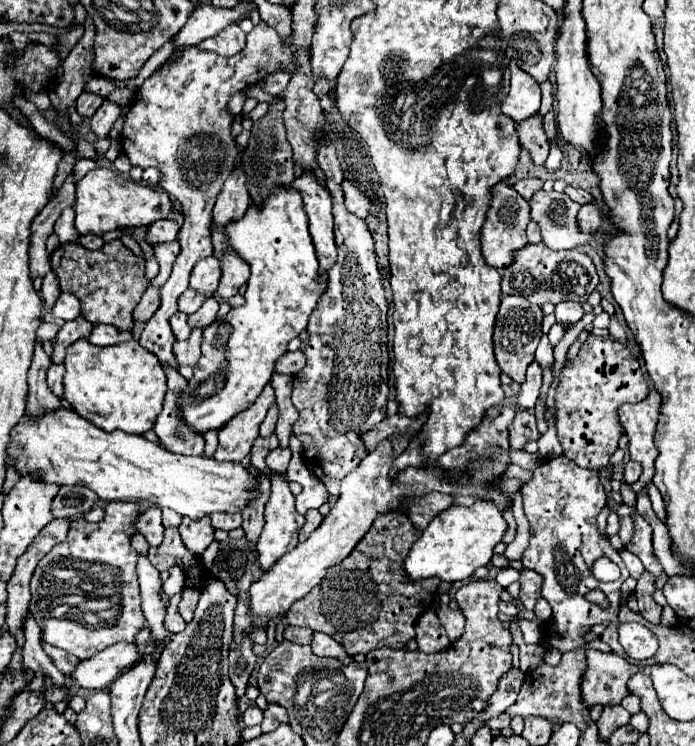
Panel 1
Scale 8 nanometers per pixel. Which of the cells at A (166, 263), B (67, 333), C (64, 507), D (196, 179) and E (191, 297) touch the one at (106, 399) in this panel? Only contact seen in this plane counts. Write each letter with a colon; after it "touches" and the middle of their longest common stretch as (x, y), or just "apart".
A: apart
B: touches (70, 345)
C: apart
D: touches (151, 352)
E: apart

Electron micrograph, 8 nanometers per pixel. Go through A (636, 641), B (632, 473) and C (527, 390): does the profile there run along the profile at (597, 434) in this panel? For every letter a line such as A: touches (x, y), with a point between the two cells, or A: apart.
A: touches (580, 465)
B: apart
C: apart

